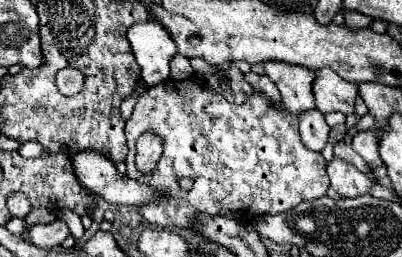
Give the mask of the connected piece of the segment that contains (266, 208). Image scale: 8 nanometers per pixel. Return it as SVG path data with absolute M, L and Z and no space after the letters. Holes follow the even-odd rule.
M191 76L189 80L177 80L177 82L165 80L163 84L149 88L137 100L133 116L127 120L125 134L129 146L129 154L125 160L127 176L145 182L157 190L169 192L167 202L153 202L139 208L141 214L151 224L157 224L161 228L191 230L197 220L197 214L233 216L237 212L243 212L245 218L255 218L265 214L275 216L289 208L295 208L303 200L317 200L325 196L329 188L323 156L303 146L299 138L299 122L295 114L289 114L287 110L269 104L269 100L261 92L253 92L251 98L241 106L231 104L215 90L211 90L205 84L205 78L201 76ZM145 132L163 138L163 154L151 174L143 174L135 166L135 142ZM179 178L191 178L195 182L193 188L183 190L179 186Z

